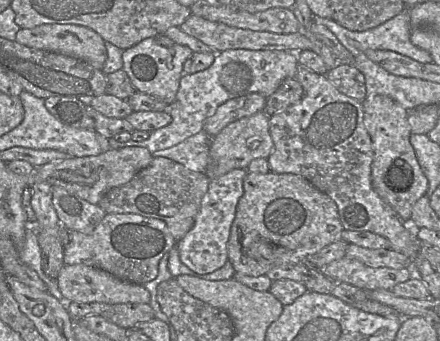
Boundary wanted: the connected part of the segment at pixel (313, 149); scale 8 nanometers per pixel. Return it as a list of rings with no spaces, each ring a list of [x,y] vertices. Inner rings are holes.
[[[300,64],[295,77],[304,89],[304,96],[297,103],[269,116],[269,131],[274,143],[273,151],[267,158],[270,171],[304,177],[335,202],[344,230],[381,235],[390,242],[391,249],[404,254],[413,263],[421,241],[414,234],[413,227],[396,215],[372,185],[373,145],[364,126],[362,103],[340,92],[326,75],[316,73]]]

